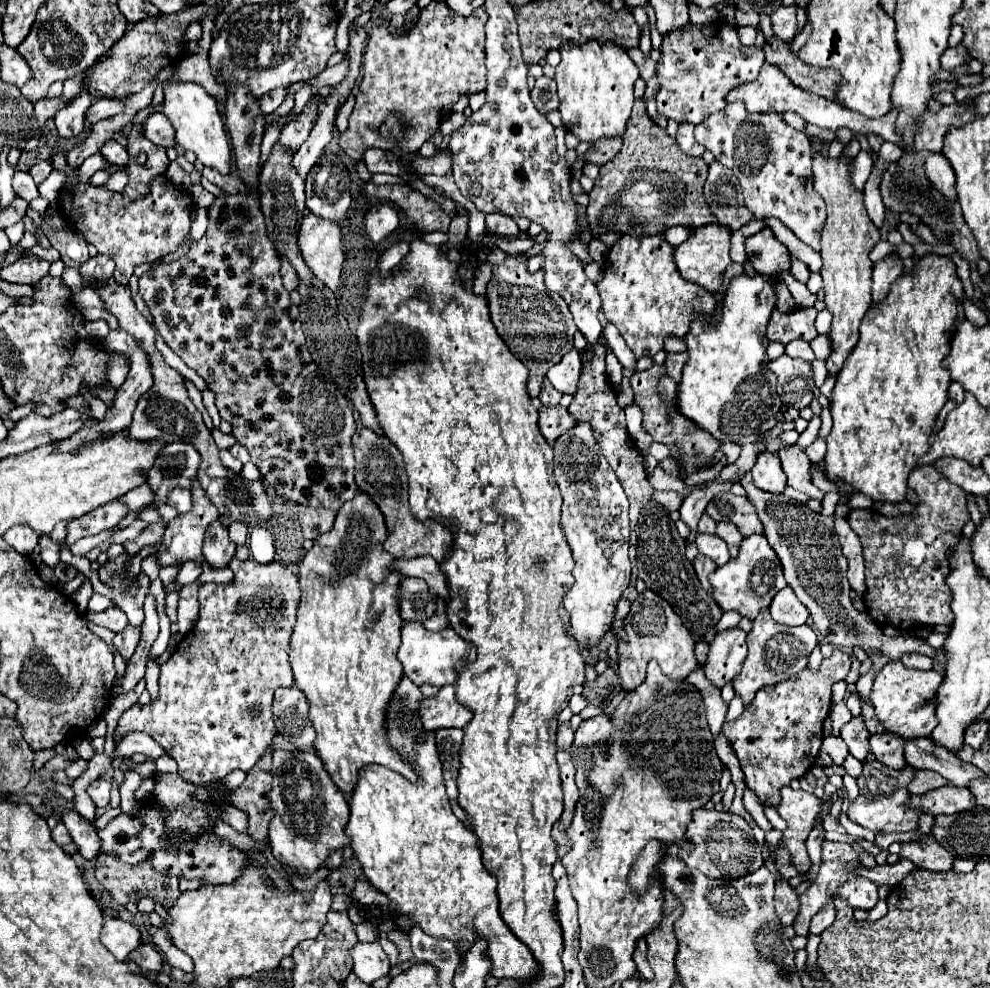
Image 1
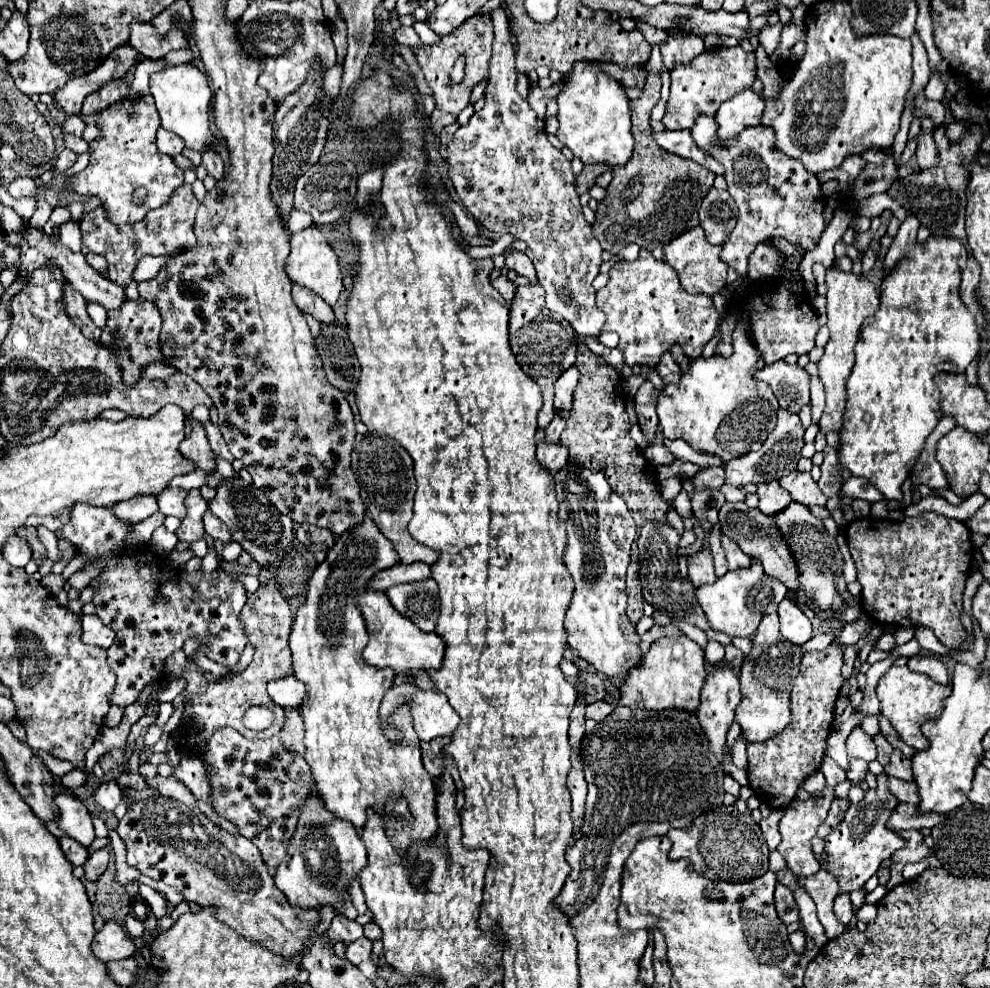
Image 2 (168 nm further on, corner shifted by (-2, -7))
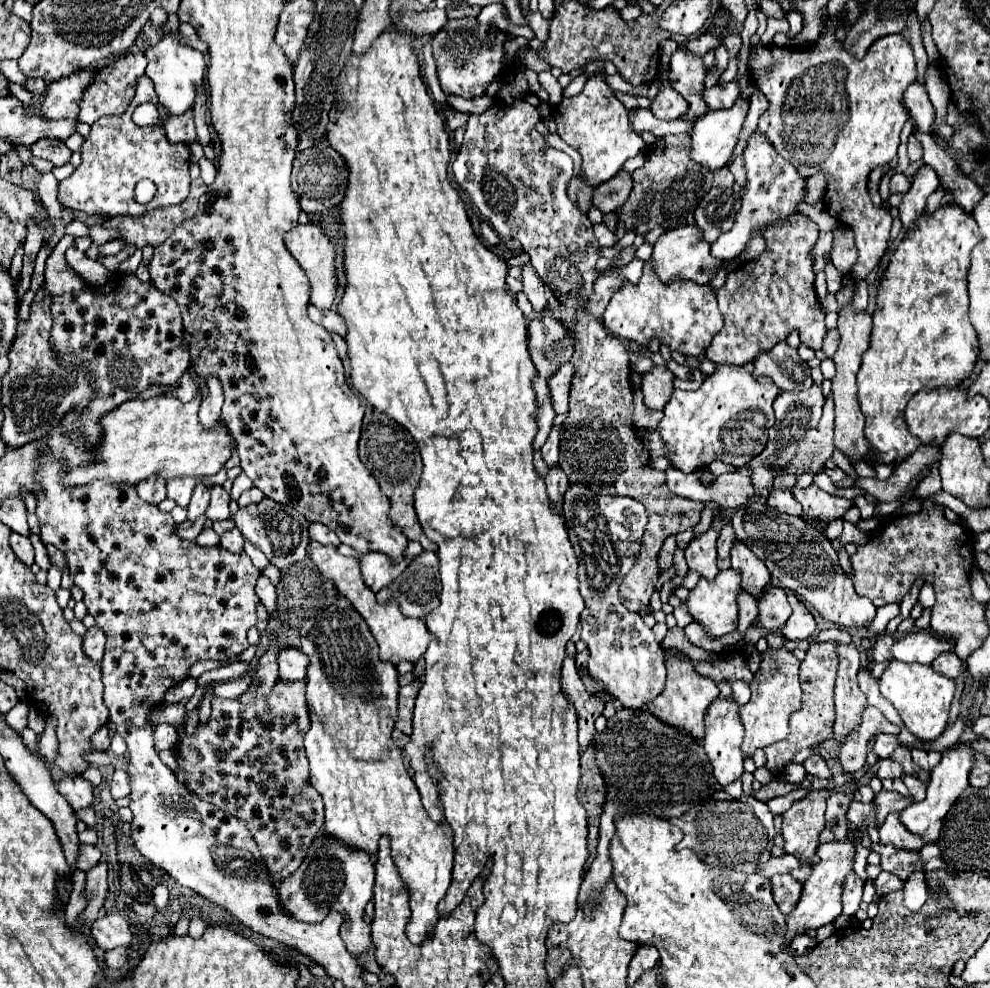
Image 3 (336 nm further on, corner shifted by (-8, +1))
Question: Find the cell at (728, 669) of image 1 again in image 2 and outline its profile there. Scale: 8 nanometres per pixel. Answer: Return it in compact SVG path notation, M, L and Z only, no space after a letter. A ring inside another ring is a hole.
M720 661L712 665L712 671L708 673L706 681L704 681L704 689L702 689L702 699L700 699L700 707L698 707L698 721L702 725L702 731L706 733L712 751L718 755L718 759L722 761L722 747L726 741L726 733L730 723L734 721L734 709L740 703L740 679L734 671L734 667L728 661Z

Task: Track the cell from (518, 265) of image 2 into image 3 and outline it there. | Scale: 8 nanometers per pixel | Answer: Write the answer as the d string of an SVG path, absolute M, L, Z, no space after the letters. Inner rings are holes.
M530 263L524 265L524 271L522 271L522 283L524 283L524 293L528 297L528 301L532 303L532 309L536 313L542 313L548 305L546 297L544 297L544 285L538 277L538 273L534 273L534 267Z

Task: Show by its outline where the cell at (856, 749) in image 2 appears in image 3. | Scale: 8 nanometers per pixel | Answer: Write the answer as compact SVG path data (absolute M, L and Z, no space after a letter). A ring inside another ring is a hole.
M880 733L878 739L876 739L876 745L874 745L874 751L878 753L878 757L886 759L886 757L892 755L892 751L896 747L900 747L900 741L898 741L896 735L884 735L884 733Z

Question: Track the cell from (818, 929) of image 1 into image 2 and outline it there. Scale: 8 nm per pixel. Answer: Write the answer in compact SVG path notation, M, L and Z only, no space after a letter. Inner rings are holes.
M842 893L834 899L834 915L838 917L840 923L848 925L850 919L852 919L852 903L850 903L850 897L848 893Z

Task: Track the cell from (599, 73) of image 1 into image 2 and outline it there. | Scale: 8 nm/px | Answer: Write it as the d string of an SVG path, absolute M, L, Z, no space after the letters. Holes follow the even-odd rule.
M580 61L572 65L572 71L562 77L562 93L558 95L558 133L556 137L568 147L582 163L610 163L624 165L632 157L632 121L630 99L626 87L606 75L600 63Z

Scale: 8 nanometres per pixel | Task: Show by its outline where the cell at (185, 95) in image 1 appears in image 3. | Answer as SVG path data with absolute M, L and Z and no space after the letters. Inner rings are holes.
M172 31L162 37L154 47L146 51L148 67L146 75L154 83L154 89L158 93L158 99L162 105L168 107L170 115L182 115L186 109L194 105L196 89L204 85L204 73L206 73L206 59L200 51L190 49L188 45L180 43L180 33Z

